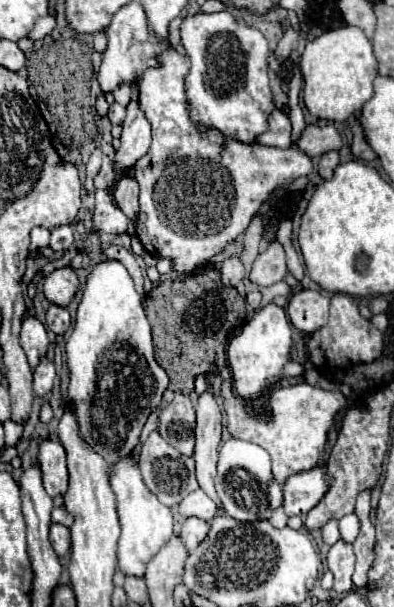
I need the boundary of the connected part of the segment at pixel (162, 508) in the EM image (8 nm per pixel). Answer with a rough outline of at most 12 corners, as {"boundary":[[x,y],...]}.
{"boundary":[[135,452],[113,464],[119,568],[143,576],[173,534]]}

